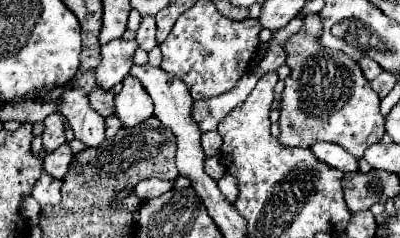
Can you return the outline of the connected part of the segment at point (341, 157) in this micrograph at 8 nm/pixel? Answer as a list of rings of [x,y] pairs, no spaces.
[[[317,142],[315,146],[311,146],[311,152],[315,154],[315,158],[319,158],[319,162],[343,170],[345,174],[349,172],[357,172],[357,160],[355,156],[351,156],[347,150],[343,150],[337,144],[329,144],[329,142]]]

